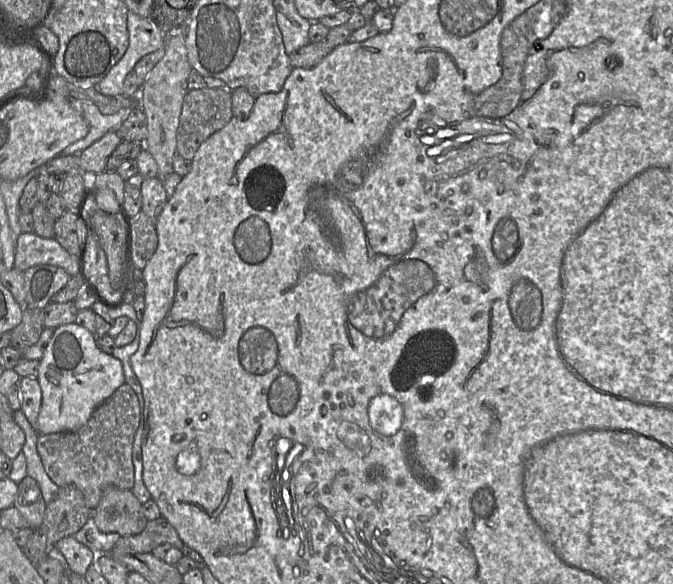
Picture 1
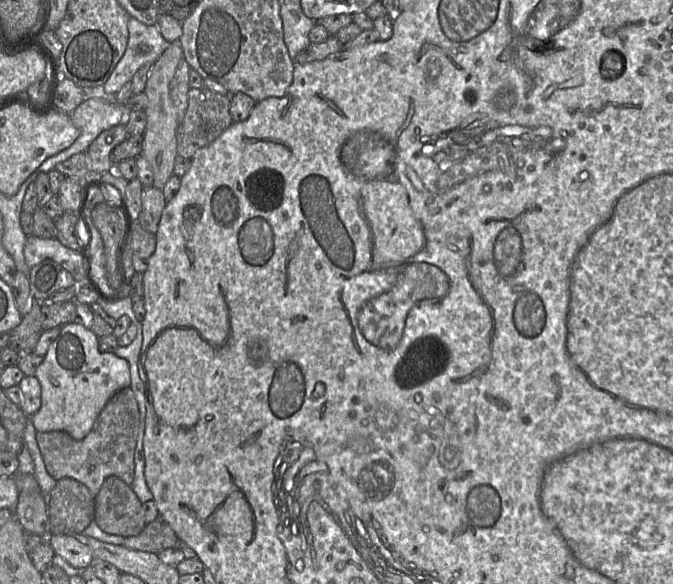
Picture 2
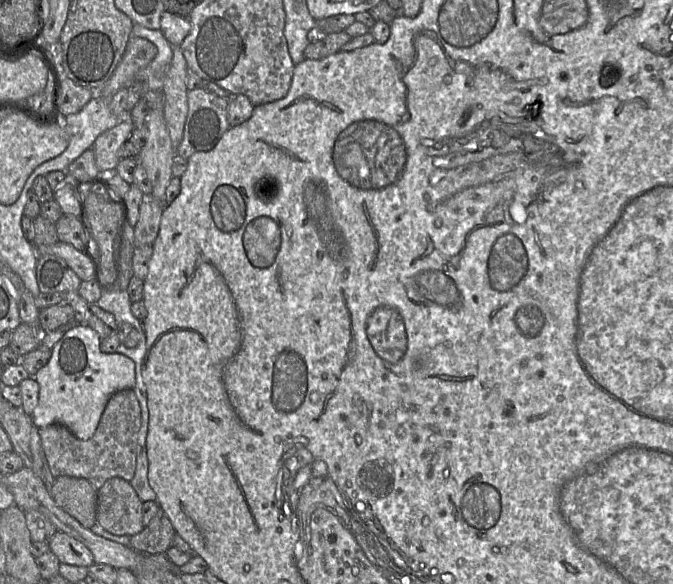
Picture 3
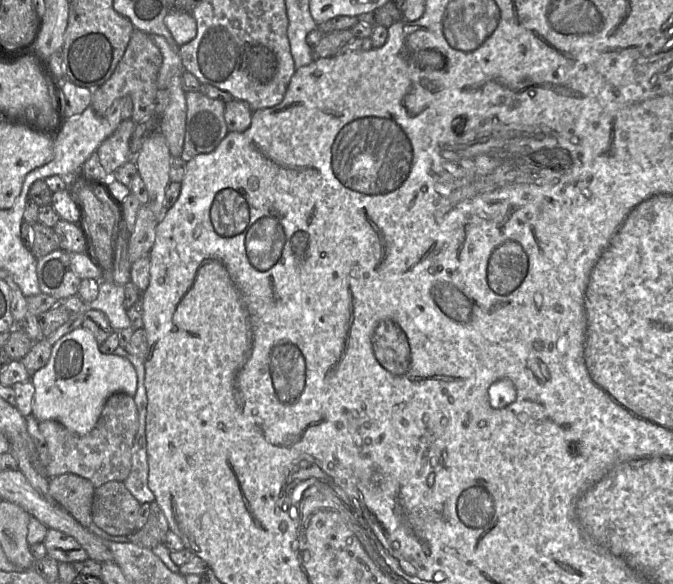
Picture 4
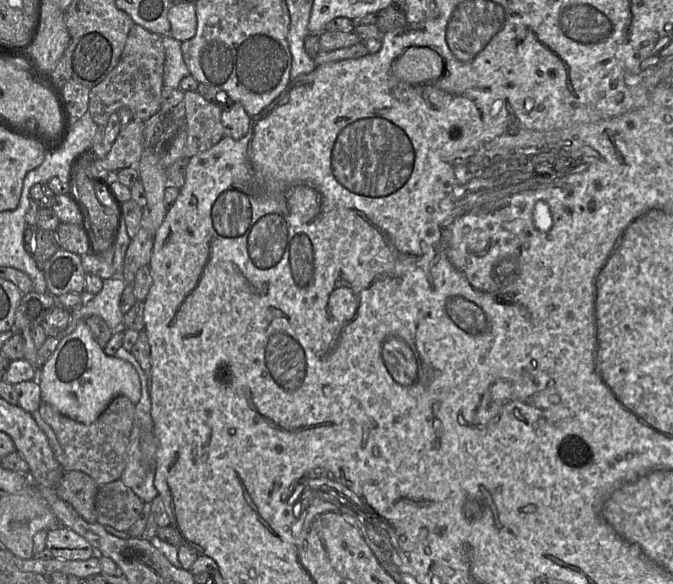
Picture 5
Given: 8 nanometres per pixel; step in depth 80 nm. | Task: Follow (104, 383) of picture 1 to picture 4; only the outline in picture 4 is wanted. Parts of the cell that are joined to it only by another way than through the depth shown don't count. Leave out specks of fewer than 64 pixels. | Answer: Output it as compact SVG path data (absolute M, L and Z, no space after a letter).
M82 326L52 346L47 364L30 380L35 386L32 408L35 419L58 421L79 435L86 435L94 428L112 394L124 392L134 397L137 391L137 373L132 363L116 354L103 354L93 333Z

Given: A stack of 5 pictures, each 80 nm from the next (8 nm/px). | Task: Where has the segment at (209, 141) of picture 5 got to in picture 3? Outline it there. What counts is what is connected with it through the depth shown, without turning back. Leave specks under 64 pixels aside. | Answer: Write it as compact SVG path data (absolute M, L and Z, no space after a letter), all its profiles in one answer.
M200 88L188 91L188 114L176 154L188 160L195 152L215 147L230 128L228 100Z

